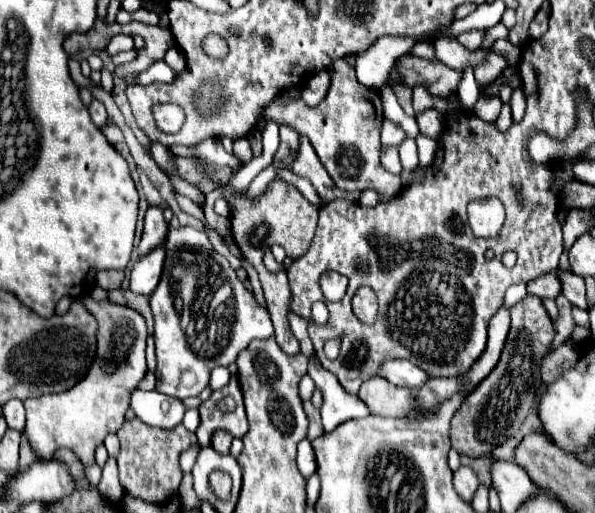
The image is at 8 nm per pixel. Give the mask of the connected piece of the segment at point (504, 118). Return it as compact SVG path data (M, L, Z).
M503 105L499 117L497 117L496 125L499 131L506 132L512 123L511 107Z

